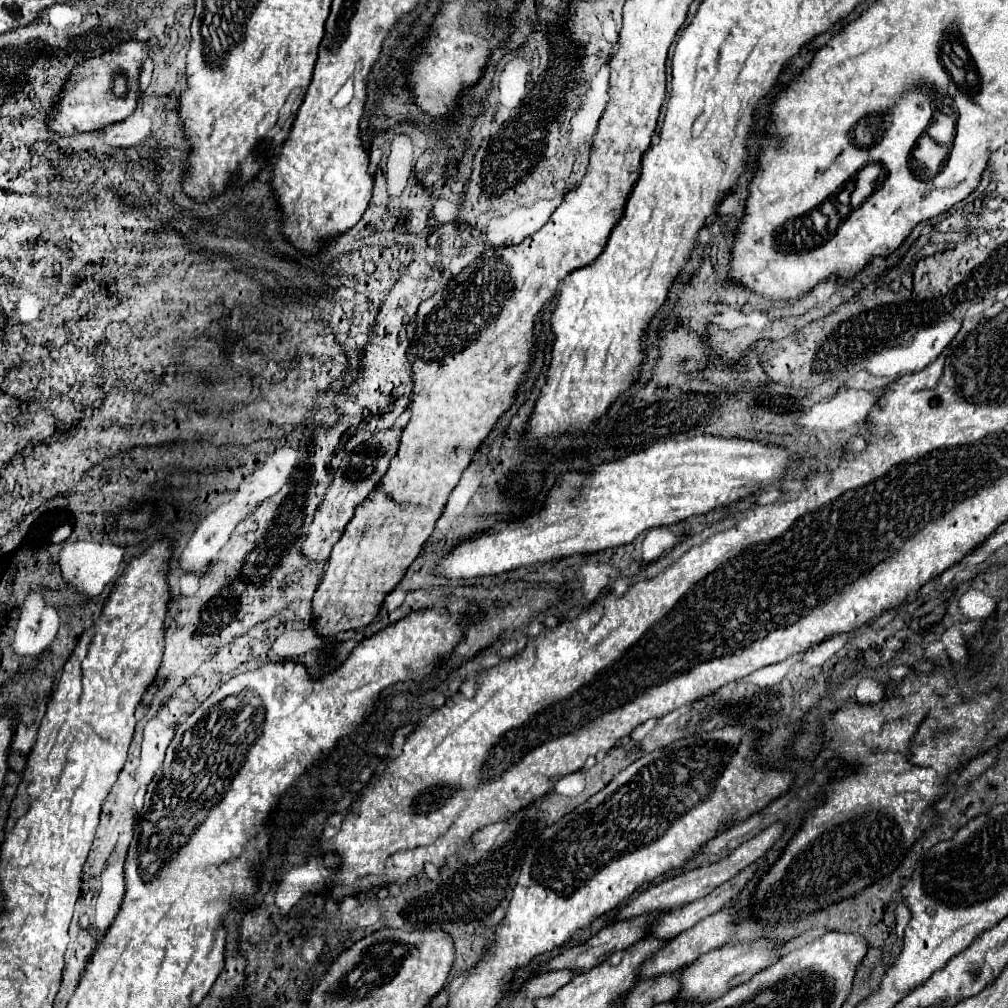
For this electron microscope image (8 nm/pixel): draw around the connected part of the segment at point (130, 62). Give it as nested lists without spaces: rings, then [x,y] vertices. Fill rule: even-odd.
[[[136,40],[118,44],[100,56],[90,56],[84,62],[80,62],[70,78],[64,82],[60,96],[56,96],[52,110],[48,112],[48,128],[60,136],[74,136],[74,134],[84,134],[84,132],[94,132],[104,126],[116,124],[126,120],[128,116],[134,114],[136,104],[138,104],[138,76],[144,58],[148,56],[148,44],[140,44]],[[124,72],[128,80],[132,80],[132,88],[128,88],[128,96],[124,100],[116,100],[112,96],[112,80],[116,74]]]

